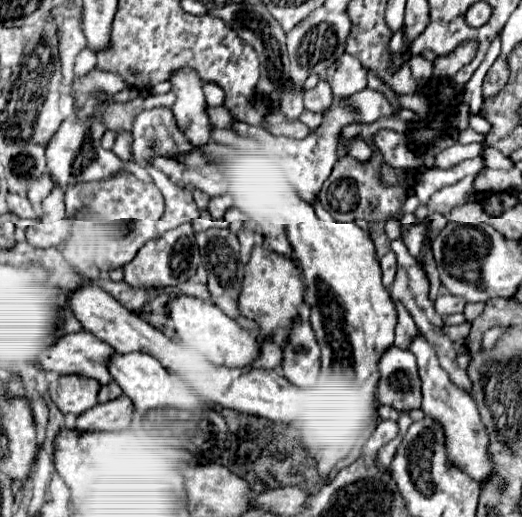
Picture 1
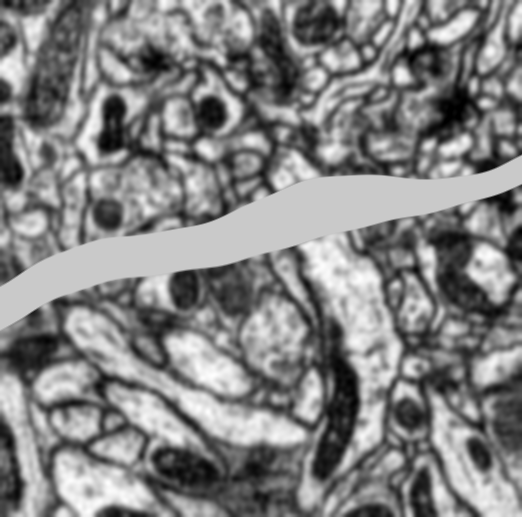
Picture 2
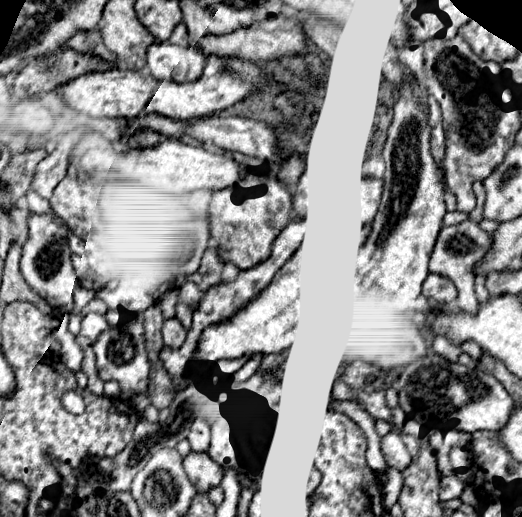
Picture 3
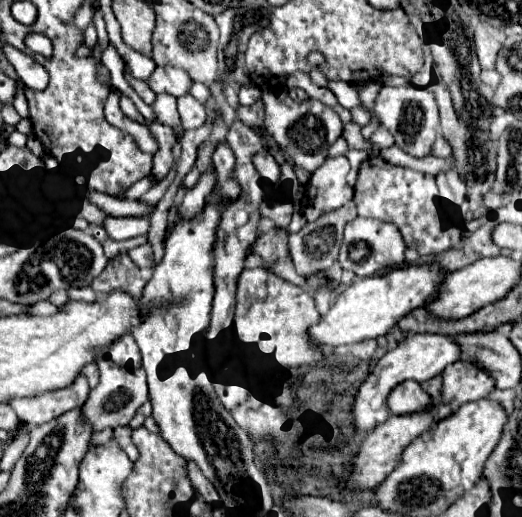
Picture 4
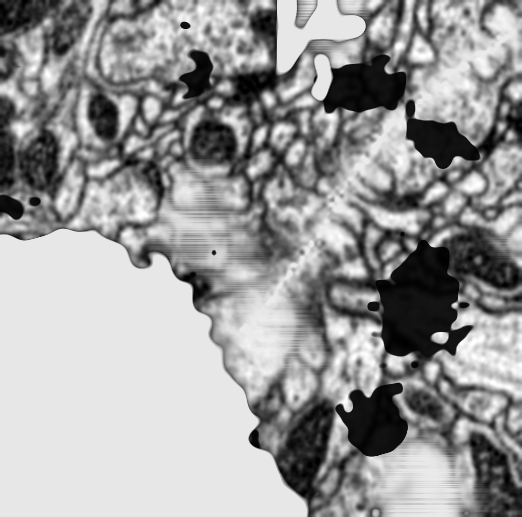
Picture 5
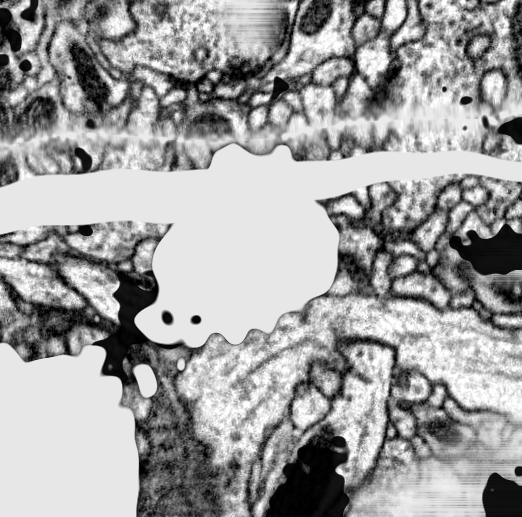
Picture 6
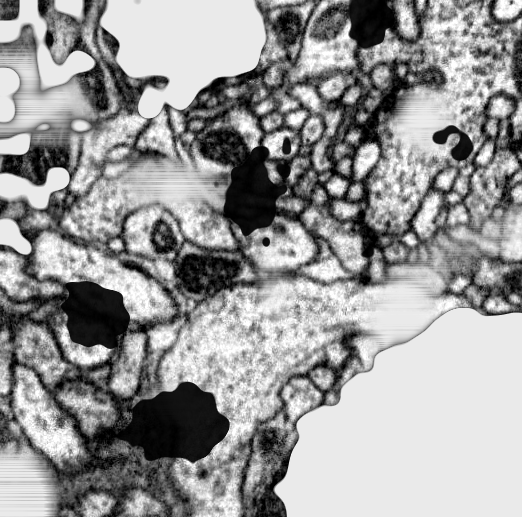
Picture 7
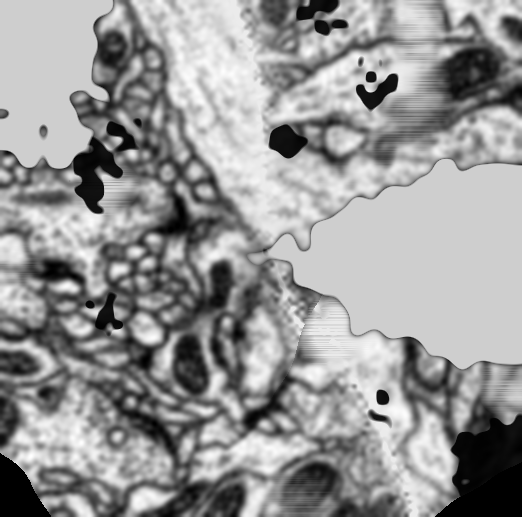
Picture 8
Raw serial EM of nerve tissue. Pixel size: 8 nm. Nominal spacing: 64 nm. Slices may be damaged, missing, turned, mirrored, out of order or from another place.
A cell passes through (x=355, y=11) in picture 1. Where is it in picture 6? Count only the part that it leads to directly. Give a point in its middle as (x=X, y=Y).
(x=376, y=8)

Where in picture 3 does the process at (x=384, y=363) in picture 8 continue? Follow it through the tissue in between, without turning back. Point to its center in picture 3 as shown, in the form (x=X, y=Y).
(x=172, y=167)

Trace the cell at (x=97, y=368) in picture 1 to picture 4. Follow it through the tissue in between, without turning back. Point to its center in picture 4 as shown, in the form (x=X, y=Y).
(x=491, y=350)

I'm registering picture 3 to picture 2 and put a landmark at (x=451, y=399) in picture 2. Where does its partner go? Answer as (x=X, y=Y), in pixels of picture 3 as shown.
(x=482, y=283)

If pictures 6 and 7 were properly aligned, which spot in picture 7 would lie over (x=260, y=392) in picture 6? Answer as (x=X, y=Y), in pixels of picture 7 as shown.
(x=249, y=376)

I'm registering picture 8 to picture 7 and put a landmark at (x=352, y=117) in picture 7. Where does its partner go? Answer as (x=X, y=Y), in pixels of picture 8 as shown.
(x=89, y=289)

